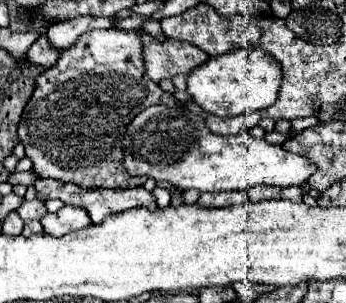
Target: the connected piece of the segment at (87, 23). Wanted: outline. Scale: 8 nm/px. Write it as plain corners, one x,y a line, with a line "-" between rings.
71,18
65,22
57,22
47,30
47,38
49,42
61,52
69,46
75,44
75,40
95,28
103,28
109,30
111,28
111,20
109,18

